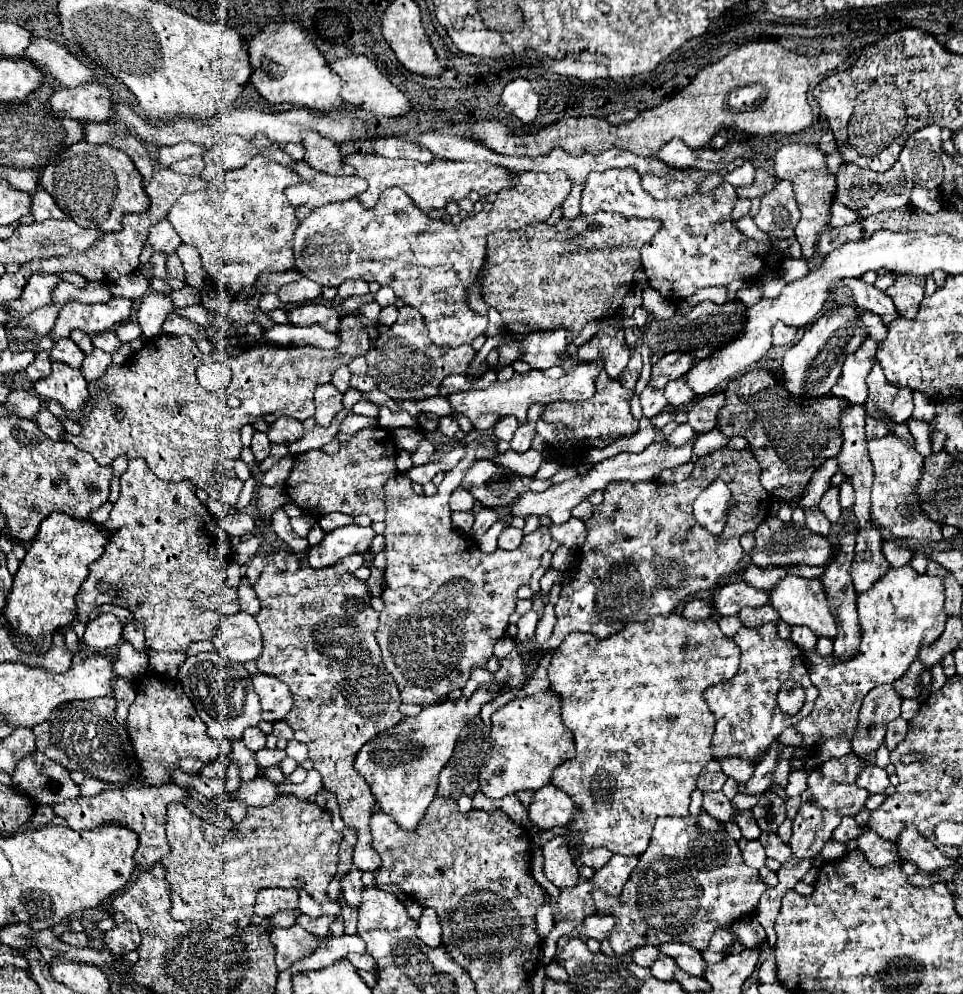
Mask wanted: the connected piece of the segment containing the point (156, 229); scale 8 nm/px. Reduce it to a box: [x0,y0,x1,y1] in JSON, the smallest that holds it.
[147,218,181,254]

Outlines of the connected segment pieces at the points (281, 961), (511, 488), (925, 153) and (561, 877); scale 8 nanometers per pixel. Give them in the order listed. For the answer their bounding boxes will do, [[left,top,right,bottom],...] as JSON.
[[271,924,317,970],[461,460,523,508],[899,126,943,188],[541,836,579,888]]

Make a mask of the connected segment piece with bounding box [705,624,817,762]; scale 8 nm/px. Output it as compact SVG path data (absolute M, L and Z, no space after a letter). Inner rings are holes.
M765 624L757 630L741 628L733 640L741 648L741 664L737 674L721 682L717 686L711 686L705 692L705 700L711 708L711 712L717 718L717 730L713 734L713 758L717 762L725 758L745 758L749 762L759 760L769 744L787 728L801 722L801 718L809 716L813 710L813 702L817 698L817 688L813 686L809 678L809 668L805 664L805 652L791 640L781 640L777 636L777 624ZM793 680L803 686L805 690L805 704L797 714L785 714L777 706L777 692L783 682Z

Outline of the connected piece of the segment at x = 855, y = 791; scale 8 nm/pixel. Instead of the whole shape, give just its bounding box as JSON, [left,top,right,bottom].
[789,752,869,858]

